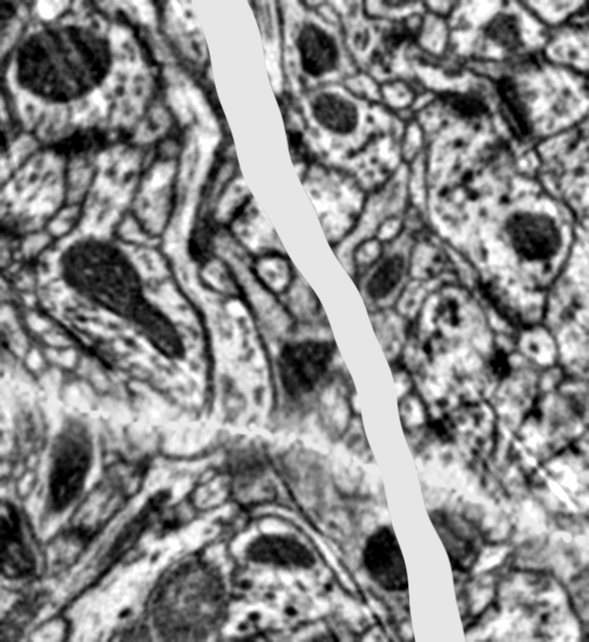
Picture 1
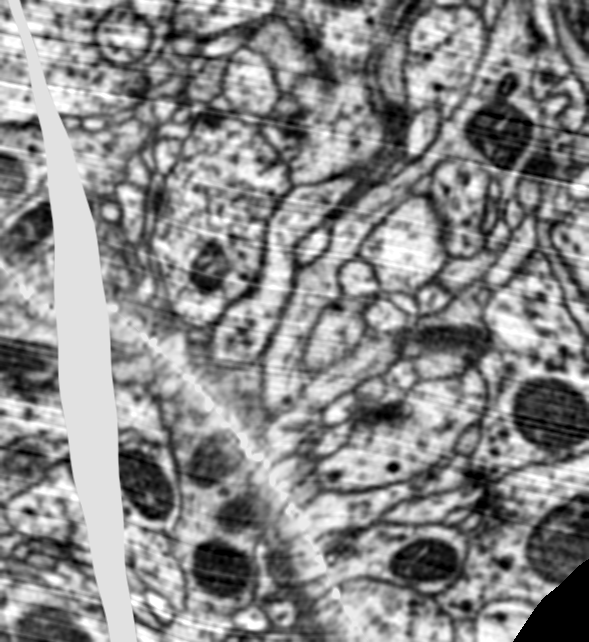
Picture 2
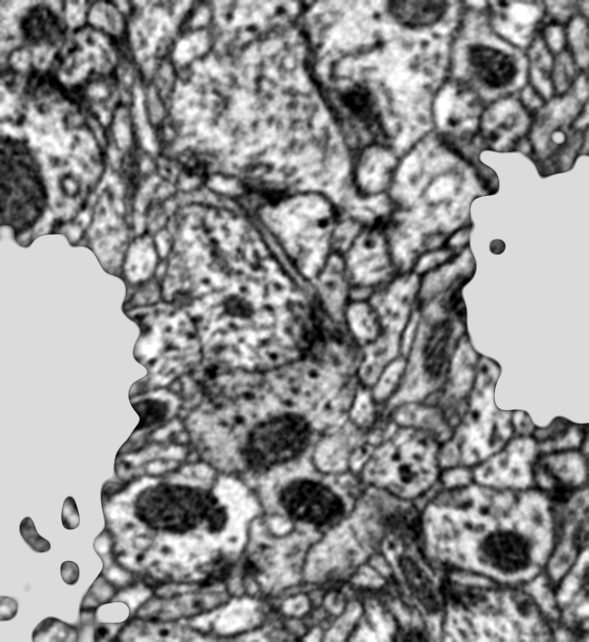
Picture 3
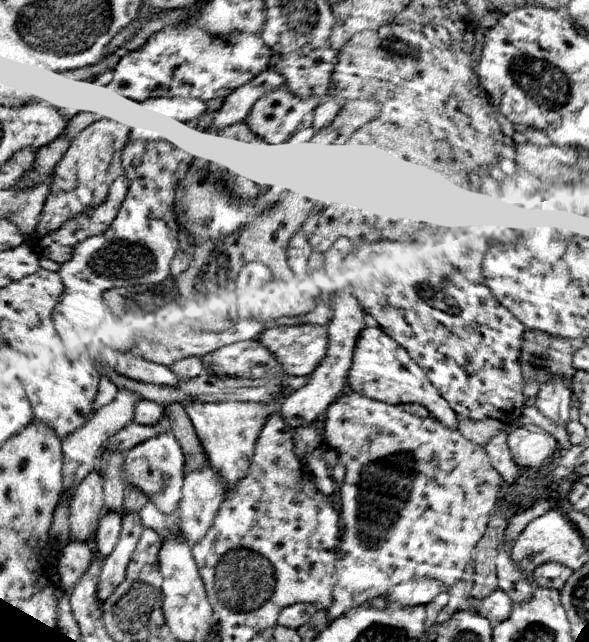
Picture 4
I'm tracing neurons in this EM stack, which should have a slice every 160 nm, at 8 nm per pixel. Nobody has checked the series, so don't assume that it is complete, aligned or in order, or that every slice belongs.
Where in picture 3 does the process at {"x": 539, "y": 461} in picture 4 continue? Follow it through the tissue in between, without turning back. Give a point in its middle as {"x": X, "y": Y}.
{"x": 148, "y": 190}

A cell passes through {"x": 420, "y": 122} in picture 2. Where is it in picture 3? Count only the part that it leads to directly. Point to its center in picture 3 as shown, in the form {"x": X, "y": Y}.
{"x": 376, "y": 165}

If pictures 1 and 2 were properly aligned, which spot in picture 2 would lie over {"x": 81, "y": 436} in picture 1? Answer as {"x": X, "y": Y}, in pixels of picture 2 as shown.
{"x": 48, "y": 233}

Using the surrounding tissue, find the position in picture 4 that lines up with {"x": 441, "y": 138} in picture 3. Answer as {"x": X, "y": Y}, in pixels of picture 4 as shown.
{"x": 226, "y": 447}

